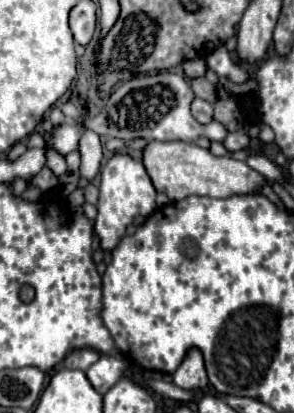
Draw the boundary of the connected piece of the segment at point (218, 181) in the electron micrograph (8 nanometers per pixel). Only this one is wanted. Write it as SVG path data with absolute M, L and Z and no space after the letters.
M149 141L143 151L143 165L157 191L165 193L171 201L185 199L189 195L207 195L207 197L231 197L231 195L249 195L259 193L263 185L269 185L267 179L231 157L215 157L209 149L201 149L195 143L183 141Z

